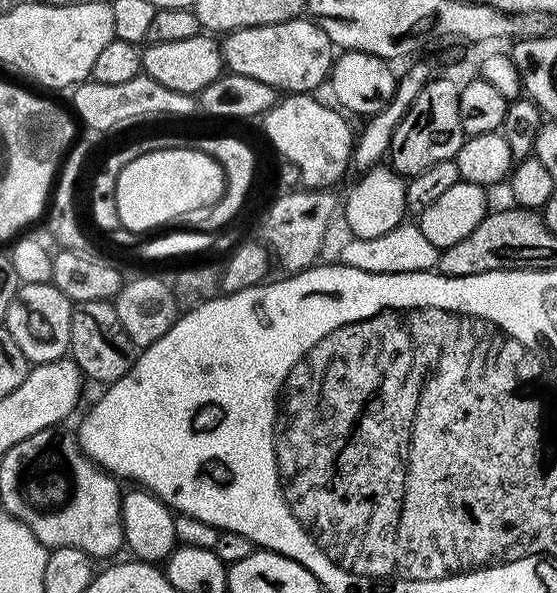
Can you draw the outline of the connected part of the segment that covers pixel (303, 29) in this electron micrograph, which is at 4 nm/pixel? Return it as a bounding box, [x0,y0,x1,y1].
[222,16,334,94]

